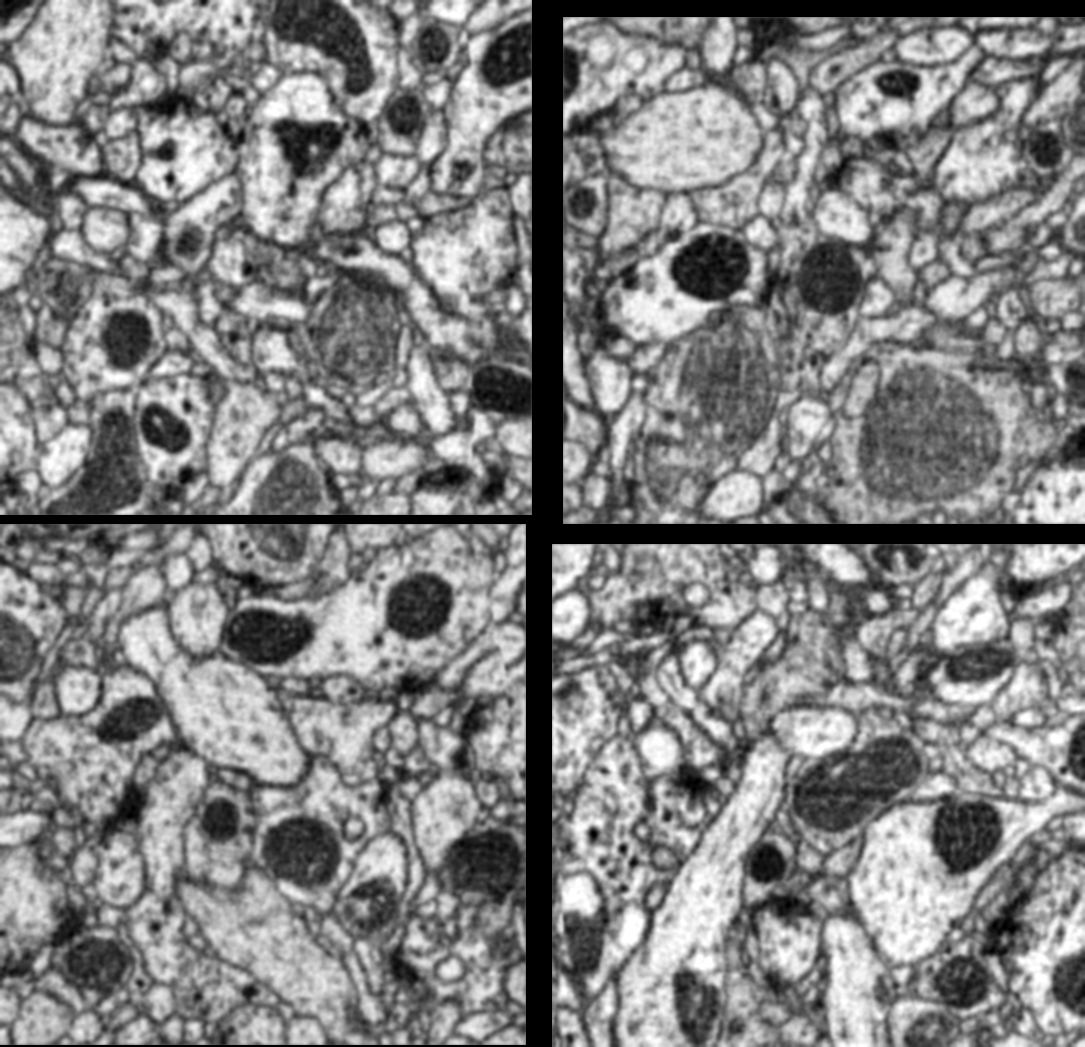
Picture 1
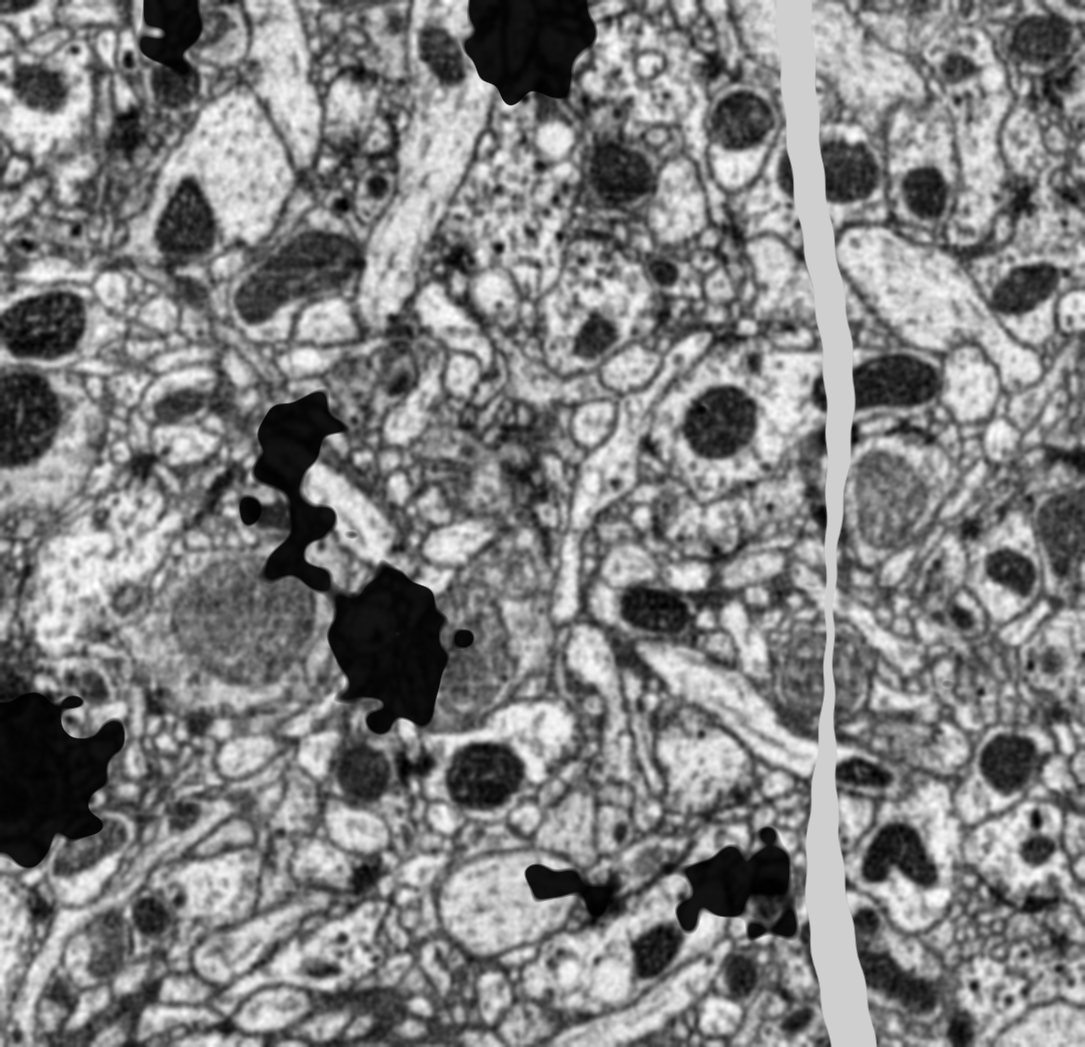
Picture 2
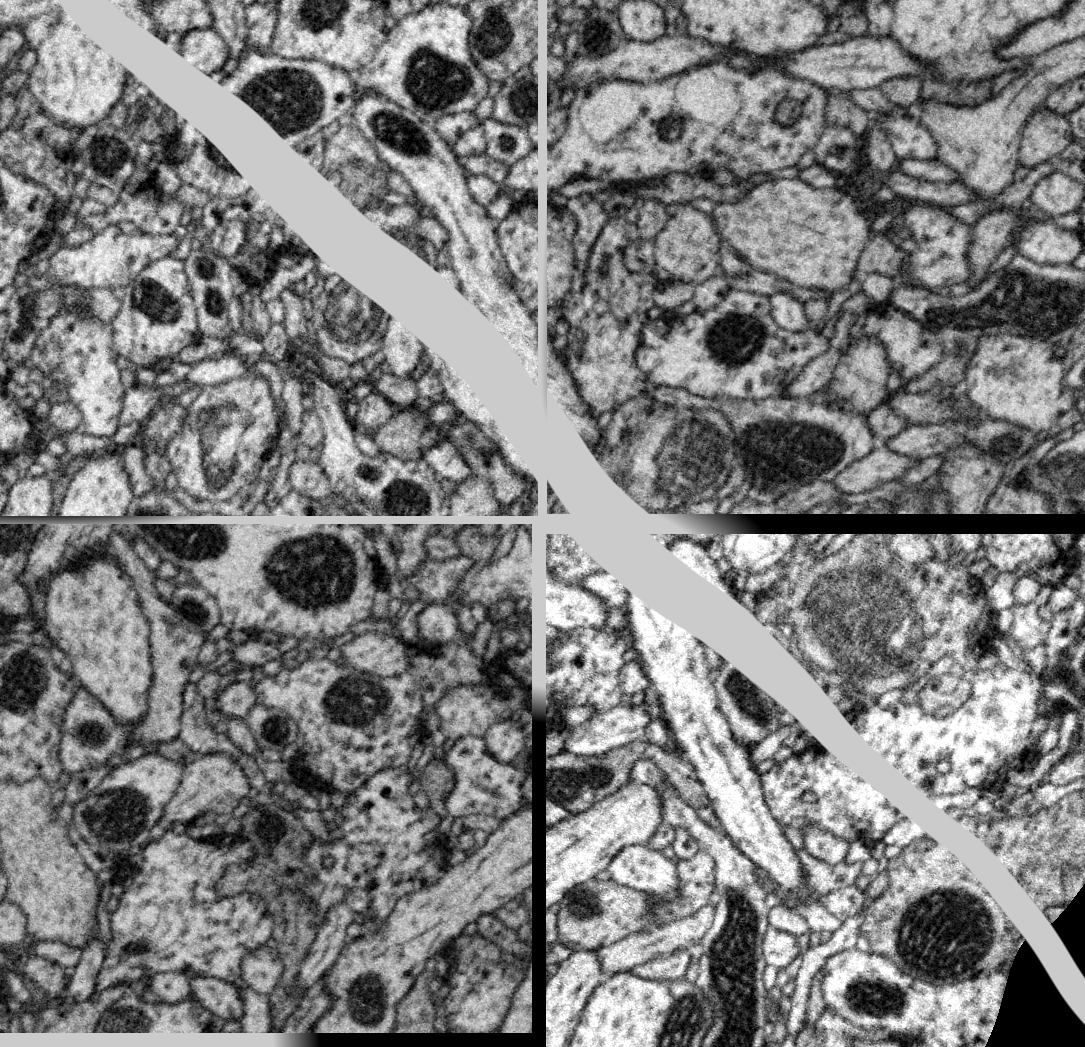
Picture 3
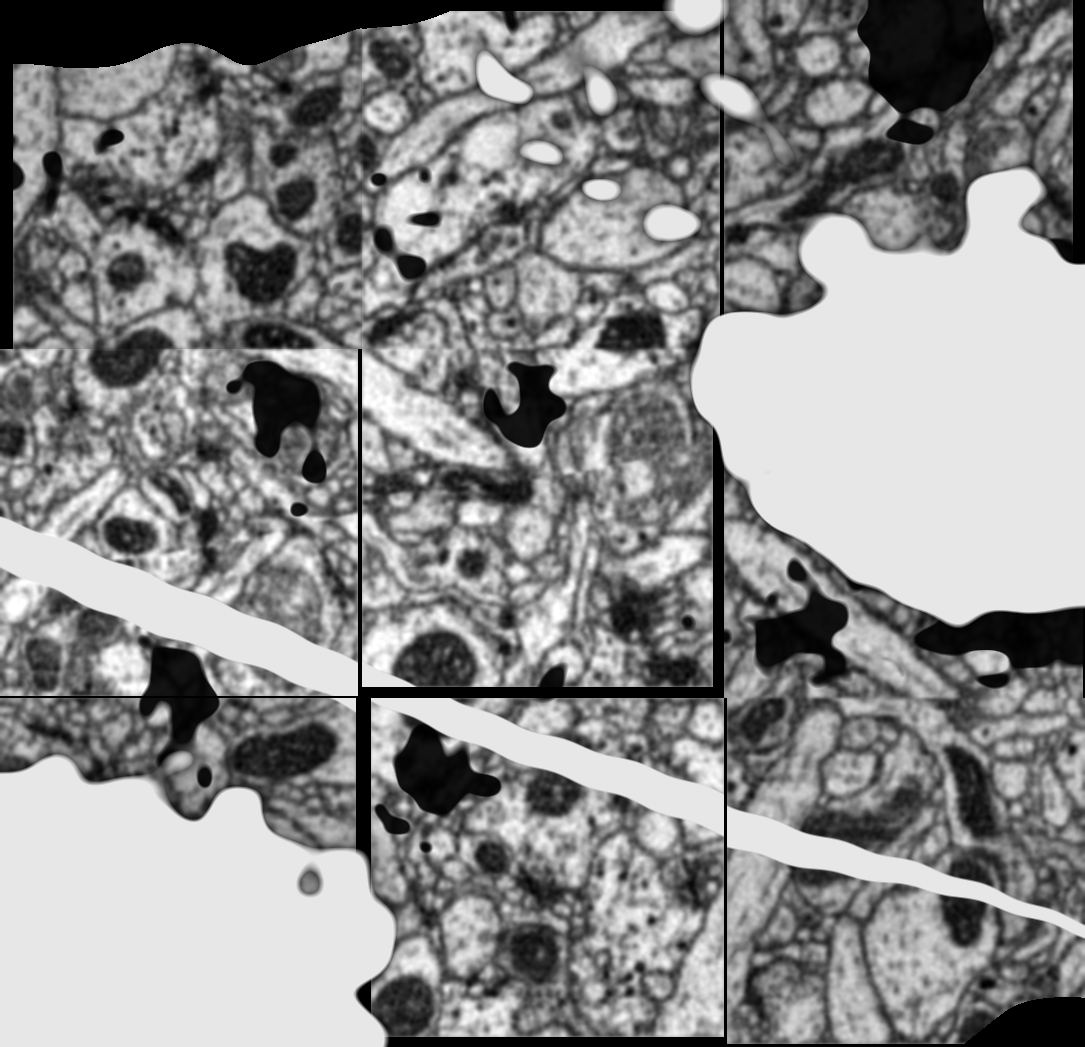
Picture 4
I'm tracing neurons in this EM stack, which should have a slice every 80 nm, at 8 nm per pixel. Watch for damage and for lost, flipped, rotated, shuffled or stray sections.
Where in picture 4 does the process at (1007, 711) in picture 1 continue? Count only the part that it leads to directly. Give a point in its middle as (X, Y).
(1049, 698)

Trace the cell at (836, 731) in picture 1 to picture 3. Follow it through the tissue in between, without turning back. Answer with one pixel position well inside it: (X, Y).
(645, 870)

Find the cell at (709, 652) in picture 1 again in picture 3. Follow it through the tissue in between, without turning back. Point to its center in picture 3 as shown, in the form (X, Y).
(505, 741)

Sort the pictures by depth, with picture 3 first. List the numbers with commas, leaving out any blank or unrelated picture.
3, 4, 2, 1

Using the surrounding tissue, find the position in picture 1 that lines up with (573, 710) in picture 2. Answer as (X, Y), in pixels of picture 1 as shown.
(623, 323)

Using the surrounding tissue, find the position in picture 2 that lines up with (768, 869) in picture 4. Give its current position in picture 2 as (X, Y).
(382, 259)

